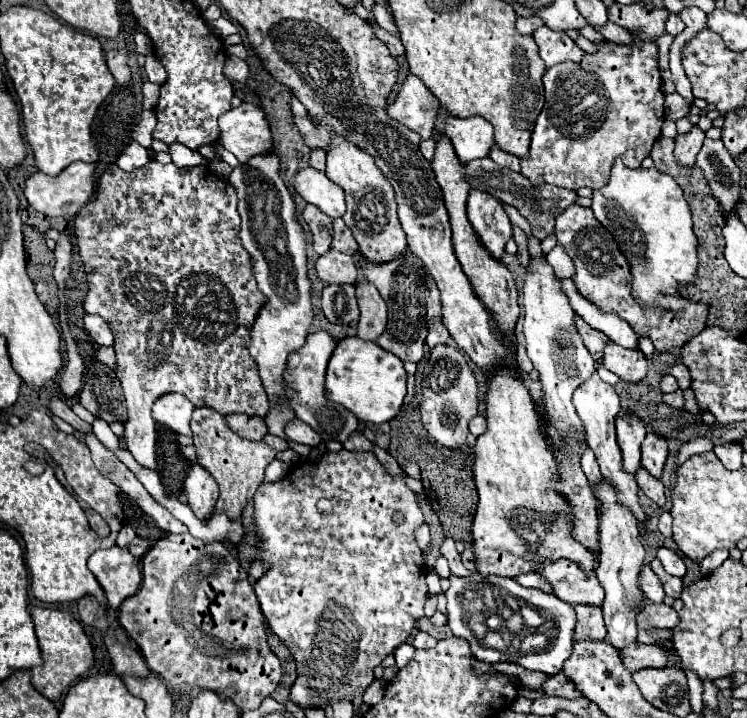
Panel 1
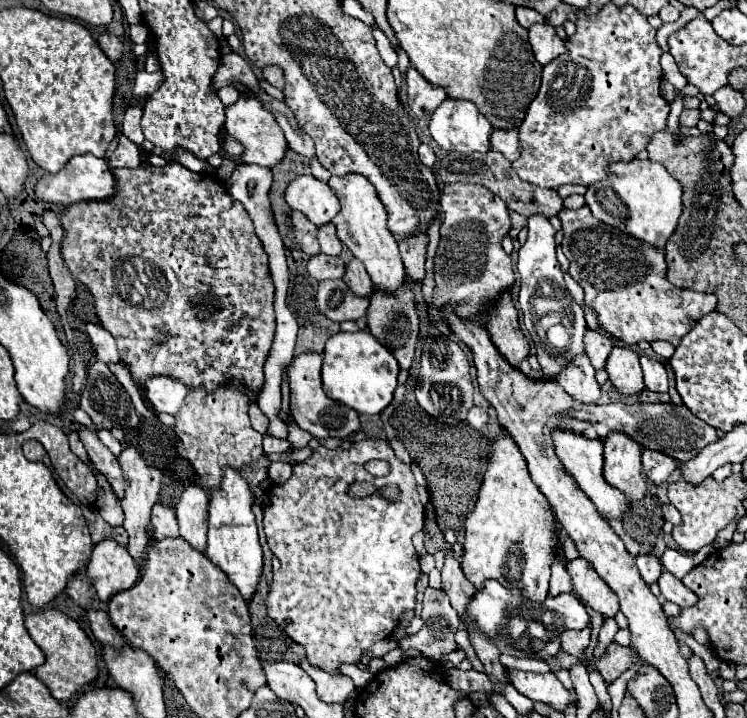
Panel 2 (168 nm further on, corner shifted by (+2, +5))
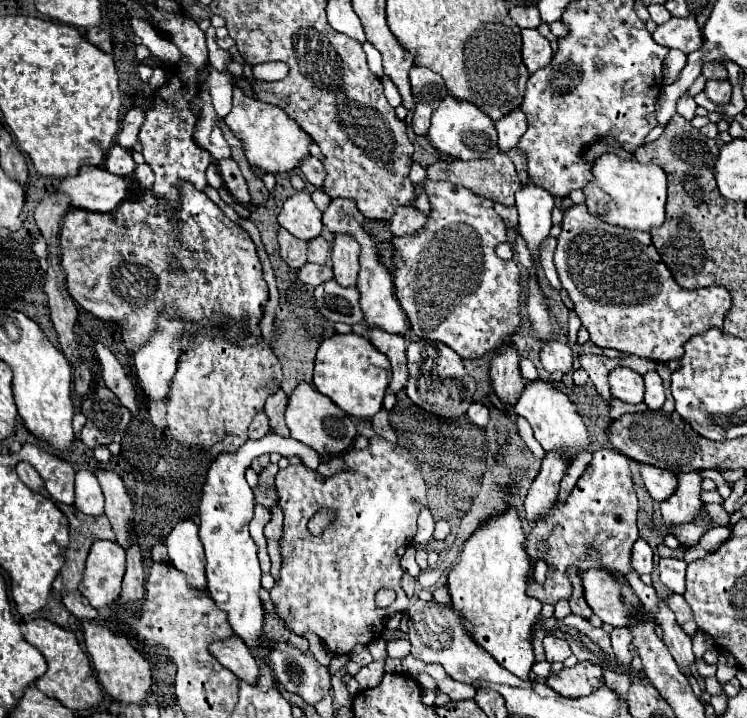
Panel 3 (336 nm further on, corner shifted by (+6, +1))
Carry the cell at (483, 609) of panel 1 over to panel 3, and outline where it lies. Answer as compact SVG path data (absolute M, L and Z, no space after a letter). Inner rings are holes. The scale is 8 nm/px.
M568 615L560 621L552 617L544 621L544 627L550 631L550 635L566 639L578 661L590 661L602 669L616 671L618 663L610 645L610 635L604 629L592 627L584 617L578 615Z

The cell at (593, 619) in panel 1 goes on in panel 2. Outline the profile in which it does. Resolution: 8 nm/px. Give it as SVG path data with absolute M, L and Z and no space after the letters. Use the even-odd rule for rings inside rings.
M588 621L588 627L584 627L584 631L568 631L560 635L562 641L562 651L582 657L582 651L588 647L590 641L590 631L592 631L592 623Z

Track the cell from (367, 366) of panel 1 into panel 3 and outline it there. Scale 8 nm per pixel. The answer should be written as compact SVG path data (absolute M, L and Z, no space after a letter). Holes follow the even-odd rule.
M332 335L324 339L318 347L316 365L314 365L314 385L316 389L330 397L334 405L354 417L374 417L382 409L382 399L386 395L390 383L390 367L388 359L362 335Z

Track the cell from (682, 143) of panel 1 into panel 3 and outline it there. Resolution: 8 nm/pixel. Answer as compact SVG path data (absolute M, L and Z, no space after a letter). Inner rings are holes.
M684 93L684 95L678 99L678 113L680 113L682 117L686 117L688 121L692 121L696 107L698 107L698 105L696 105L694 97L690 97L688 93Z

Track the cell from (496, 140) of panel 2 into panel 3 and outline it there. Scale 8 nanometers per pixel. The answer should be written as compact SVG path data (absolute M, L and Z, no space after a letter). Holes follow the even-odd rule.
M520 107L516 111L510 111L508 115L504 115L504 119L500 119L496 123L496 129L498 129L500 151L506 153L520 141L520 137L526 131L526 119L524 119L524 113L520 111Z

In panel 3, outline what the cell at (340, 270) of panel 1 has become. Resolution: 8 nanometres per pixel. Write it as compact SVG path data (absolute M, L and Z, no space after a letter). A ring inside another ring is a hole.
M306 263L298 271L298 277L300 277L302 283L316 287L318 283L324 283L324 281L332 279L332 269L328 265L312 265L312 263Z

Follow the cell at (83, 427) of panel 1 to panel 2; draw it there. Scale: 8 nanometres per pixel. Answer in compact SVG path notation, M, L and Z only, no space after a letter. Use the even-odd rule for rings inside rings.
M80 425L78 433L80 433L80 439L82 439L82 443L84 443L86 451L88 451L88 457L94 463L94 467L108 479L108 483L112 485L112 489L118 495L118 499L122 499L126 481L122 477L118 459L100 443L100 439L96 437L96 431L94 429L88 429L88 427Z

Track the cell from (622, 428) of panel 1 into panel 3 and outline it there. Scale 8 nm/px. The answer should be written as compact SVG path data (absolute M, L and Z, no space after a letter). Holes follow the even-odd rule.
M610 449L596 451L592 463L586 469L586 475L576 481L568 499L556 501L552 509L552 513L548 513L544 519L538 519L538 523L526 533L524 549L528 551L528 559L532 559L532 567L536 565L536 561L544 561L548 565L548 575L542 587L534 581L534 573L530 571L528 595L538 599L540 603L550 605L560 599L570 599L572 583L566 573L570 565L574 565L578 573L584 573L592 567L612 569L624 575L632 571L630 549L638 537L638 499L632 485L628 457ZM588 549L594 549L598 557L594 559Z

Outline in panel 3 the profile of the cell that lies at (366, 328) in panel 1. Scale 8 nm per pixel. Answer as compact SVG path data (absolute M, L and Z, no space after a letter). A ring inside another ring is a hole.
M340 233L334 235L332 241L332 269L334 269L334 279L348 287L356 285L358 277L358 257L360 257L360 245L352 235Z

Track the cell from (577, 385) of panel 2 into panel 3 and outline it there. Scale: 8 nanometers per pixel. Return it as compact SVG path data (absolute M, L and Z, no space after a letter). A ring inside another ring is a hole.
M548 341L544 343L542 351L540 351L540 361L542 361L542 367L550 373L554 371L570 371L572 367L572 355L570 355L570 347L562 341Z

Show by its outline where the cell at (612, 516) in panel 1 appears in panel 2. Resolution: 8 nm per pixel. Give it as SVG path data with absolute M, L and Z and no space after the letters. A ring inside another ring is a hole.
M566 427L562 431L556 431L556 435L552 435L552 439L554 439L556 455L560 457L560 461L568 469L568 473L578 481L580 489L596 505L600 517L604 517L604 519L618 519L618 521L630 519L630 503L628 503L628 499L624 497L624 493L620 489L612 487L604 479L604 473L602 473L602 469L604 469L604 441L600 441L600 439L588 441L582 435L574 435Z

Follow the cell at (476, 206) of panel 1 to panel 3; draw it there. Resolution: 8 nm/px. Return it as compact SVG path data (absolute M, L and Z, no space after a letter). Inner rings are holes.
M426 181L424 183L424 191L430 199L430 215L426 225L416 231L414 235L404 235L404 237L392 237L392 247L394 247L394 257L392 257L392 267L388 267L392 279L394 279L394 289L396 289L396 299L400 301L404 313L410 319L412 331L418 339L432 339L432 341L442 341L448 347L452 347L462 359L482 359L486 353L502 347L504 343L512 343L512 337L518 333L518 329L522 327L522 315L520 315L520 293L522 293L522 285L520 285L520 271L518 265L514 261L504 261L494 253L494 247L498 243L506 241L506 225L504 221L498 217L498 213L494 211L494 203L490 199L484 199L476 193L472 193L470 189L462 187L462 185L454 185L448 181Z

